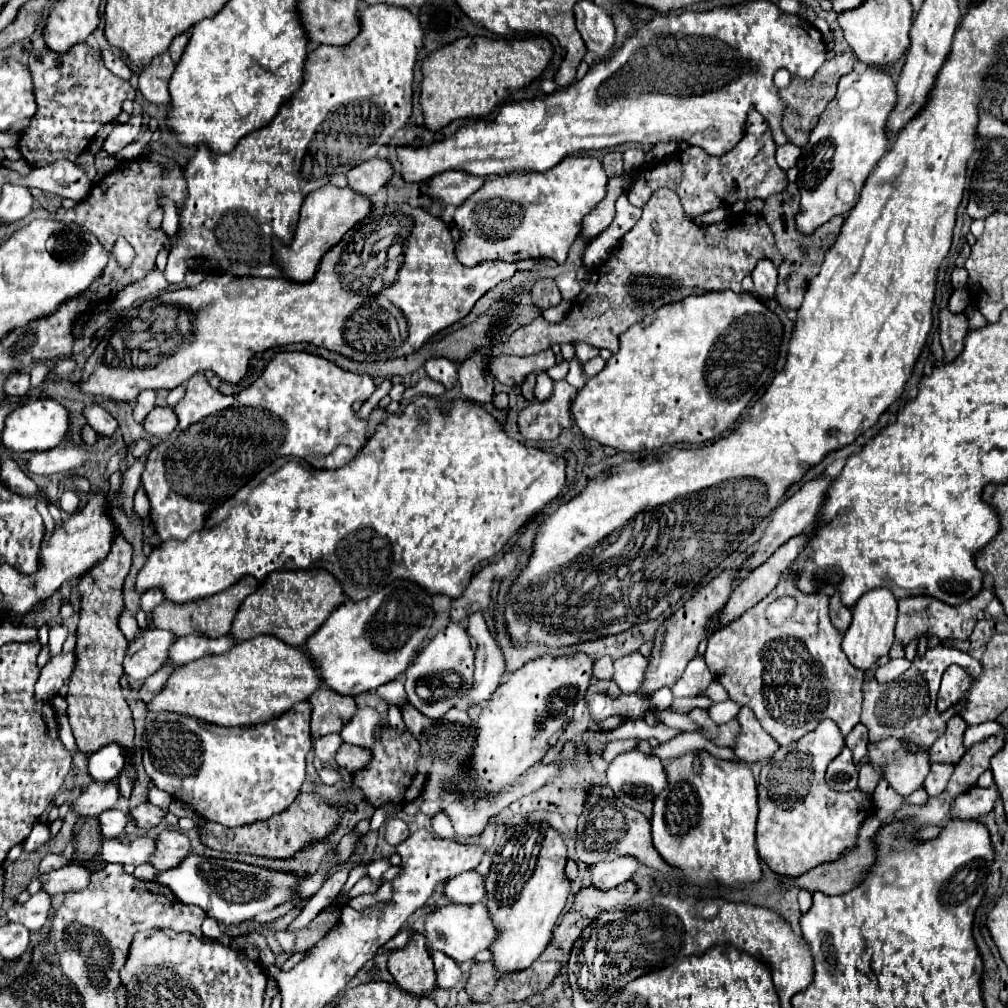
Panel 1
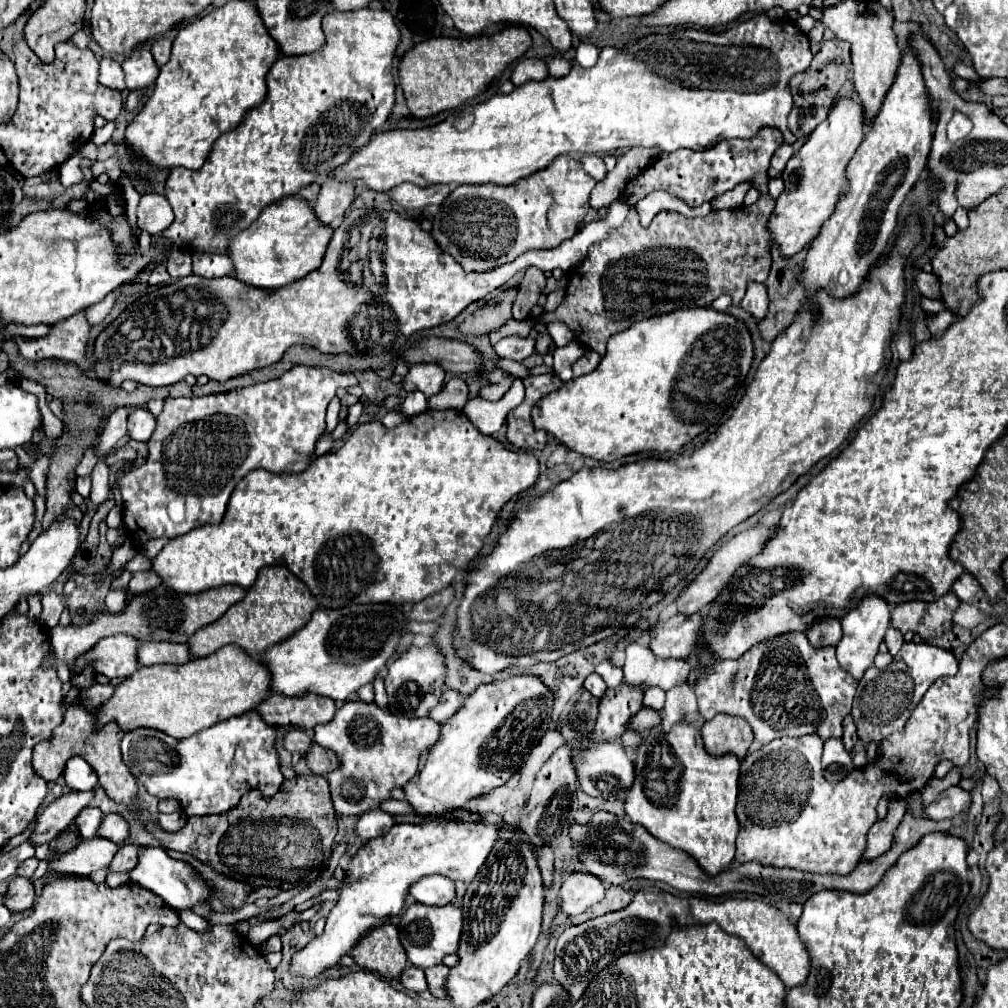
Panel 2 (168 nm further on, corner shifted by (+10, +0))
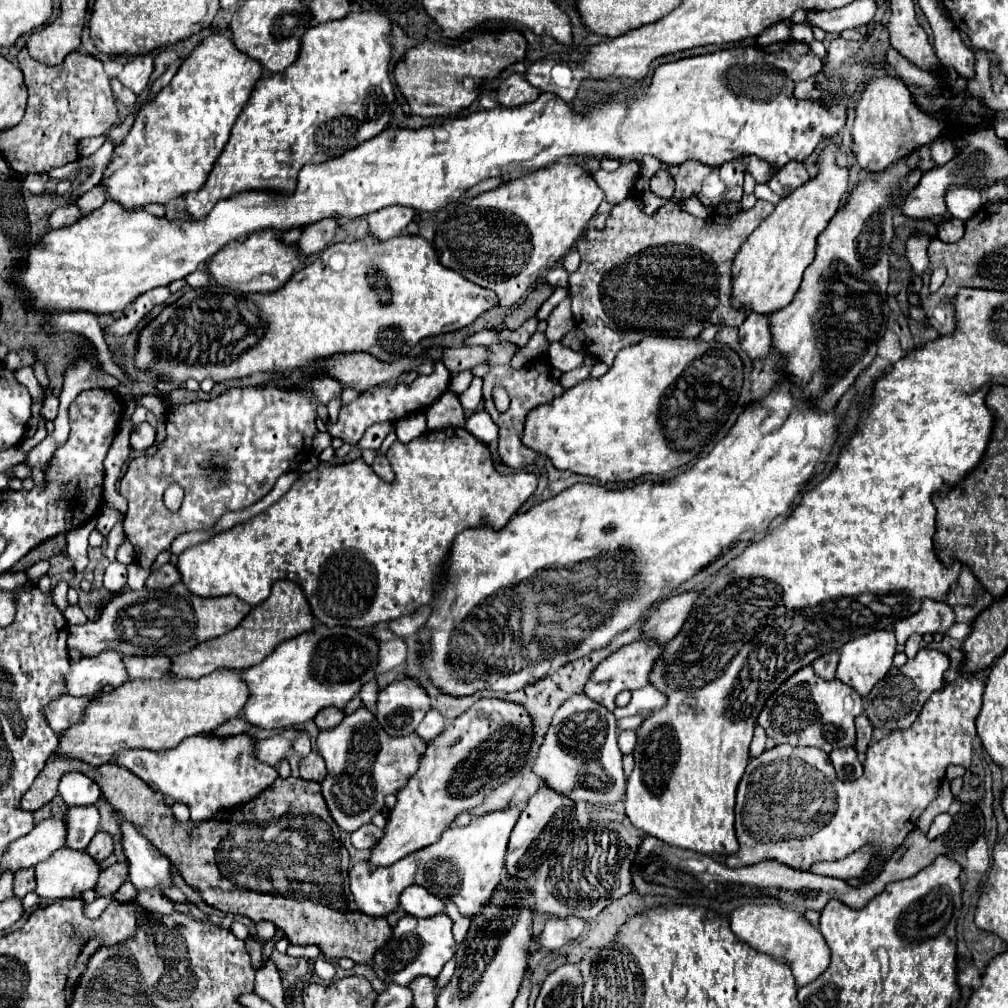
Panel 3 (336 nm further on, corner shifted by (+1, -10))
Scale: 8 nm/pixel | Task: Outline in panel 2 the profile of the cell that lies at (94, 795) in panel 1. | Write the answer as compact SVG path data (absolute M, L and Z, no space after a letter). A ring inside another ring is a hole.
M86 790L86 792L68 792L60 798L56 798L48 808L44 808L38 814L38 822L36 828L30 836L30 840L38 846L38 844L48 844L52 842L64 828L68 828L74 818L92 802L94 798L94 790Z

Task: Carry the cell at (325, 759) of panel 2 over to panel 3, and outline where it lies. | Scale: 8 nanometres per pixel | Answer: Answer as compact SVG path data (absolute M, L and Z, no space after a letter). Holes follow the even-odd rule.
M311 752L309 756L301 758L301 762L299 762L299 776L303 780L311 780L311 782L321 782L327 776L325 762L321 760L321 756L317 752Z

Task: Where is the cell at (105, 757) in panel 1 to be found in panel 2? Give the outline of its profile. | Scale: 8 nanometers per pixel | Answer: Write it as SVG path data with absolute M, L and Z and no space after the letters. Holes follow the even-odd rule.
M76 756L66 762L64 778L72 790L92 790L98 784L98 776L94 774L94 770L90 770L88 762Z

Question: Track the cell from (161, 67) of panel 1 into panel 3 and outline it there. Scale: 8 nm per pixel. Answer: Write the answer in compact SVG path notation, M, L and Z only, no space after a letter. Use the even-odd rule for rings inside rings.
M135 56L133 60L129 60L123 68L123 72L117 76L121 80L123 86L127 86L129 90L133 90L135 94L141 94L141 90L147 86L149 76L153 72L153 58L149 56Z

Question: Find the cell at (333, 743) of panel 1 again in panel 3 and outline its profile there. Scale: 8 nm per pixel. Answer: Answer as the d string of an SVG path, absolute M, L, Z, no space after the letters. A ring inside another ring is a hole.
M283 730L279 734L273 734L271 738L257 740L257 744L253 748L253 756L259 758L259 762L263 762L263 764L277 766L279 760L285 756L285 752L291 750L291 740L295 738L295 734L297 734L297 730Z

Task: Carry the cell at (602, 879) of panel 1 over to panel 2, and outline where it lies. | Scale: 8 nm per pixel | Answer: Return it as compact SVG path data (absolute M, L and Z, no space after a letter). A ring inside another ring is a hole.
M570 872L560 888L560 900L558 906L570 914L576 916L590 908L592 904L600 902L606 894L606 884L600 878L594 878L590 872Z

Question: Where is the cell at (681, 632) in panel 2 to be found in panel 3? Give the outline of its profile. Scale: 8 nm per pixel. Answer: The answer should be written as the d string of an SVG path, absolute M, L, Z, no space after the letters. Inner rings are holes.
M643 638L643 640L637 640L637 642L629 644L629 646L619 648L617 652L609 654L609 656L591 672L591 676L589 676L589 680L587 680L585 688L583 688L583 694L587 694L587 698L595 700L597 704L605 706L607 710L613 710L613 708L615 708L613 700L615 700L615 696L617 696L619 692L623 692L623 690L631 690L631 692L633 692L633 690L639 690L639 688L643 688L643 686L647 684L649 672L651 672L655 660L659 658L659 652L661 652L661 650L663 650L661 644L647 642L645 638Z

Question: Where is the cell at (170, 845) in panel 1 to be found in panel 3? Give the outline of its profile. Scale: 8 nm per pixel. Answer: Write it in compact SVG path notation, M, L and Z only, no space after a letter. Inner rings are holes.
M117 862L101 870L101 876L95 884L95 894L97 896L111 896L117 892L117 888L127 880L127 864Z

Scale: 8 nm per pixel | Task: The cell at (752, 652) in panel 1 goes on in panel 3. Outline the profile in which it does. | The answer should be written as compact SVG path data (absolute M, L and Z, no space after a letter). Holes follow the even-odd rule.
M811 666L801 668L785 684L779 686L765 708L761 710L757 724L761 724L767 736L775 744L791 746L815 746L827 754L835 748L845 748L855 744L855 724L853 720L861 714L861 696L855 694L847 684L839 680L821 680L813 674Z

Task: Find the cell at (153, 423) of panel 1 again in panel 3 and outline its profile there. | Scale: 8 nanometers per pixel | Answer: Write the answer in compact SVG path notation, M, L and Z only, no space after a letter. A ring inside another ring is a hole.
M147 422L135 426L135 430L133 430L133 434L131 434L131 448L133 448L133 450L143 452L143 450L147 450L149 446L153 446L153 442L155 442L155 430L153 430Z

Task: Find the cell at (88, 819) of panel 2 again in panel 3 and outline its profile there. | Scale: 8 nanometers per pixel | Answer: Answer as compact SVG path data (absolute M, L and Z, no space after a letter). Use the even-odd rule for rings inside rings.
M69 806L63 816L67 836L65 848L85 850L99 828L99 812L95 806Z

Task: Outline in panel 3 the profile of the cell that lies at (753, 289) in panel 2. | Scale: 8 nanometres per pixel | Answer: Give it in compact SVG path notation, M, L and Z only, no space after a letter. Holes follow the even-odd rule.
M751 314L739 326L741 348L747 352L751 360L763 358L771 350L771 334L769 334L769 318L761 314Z

